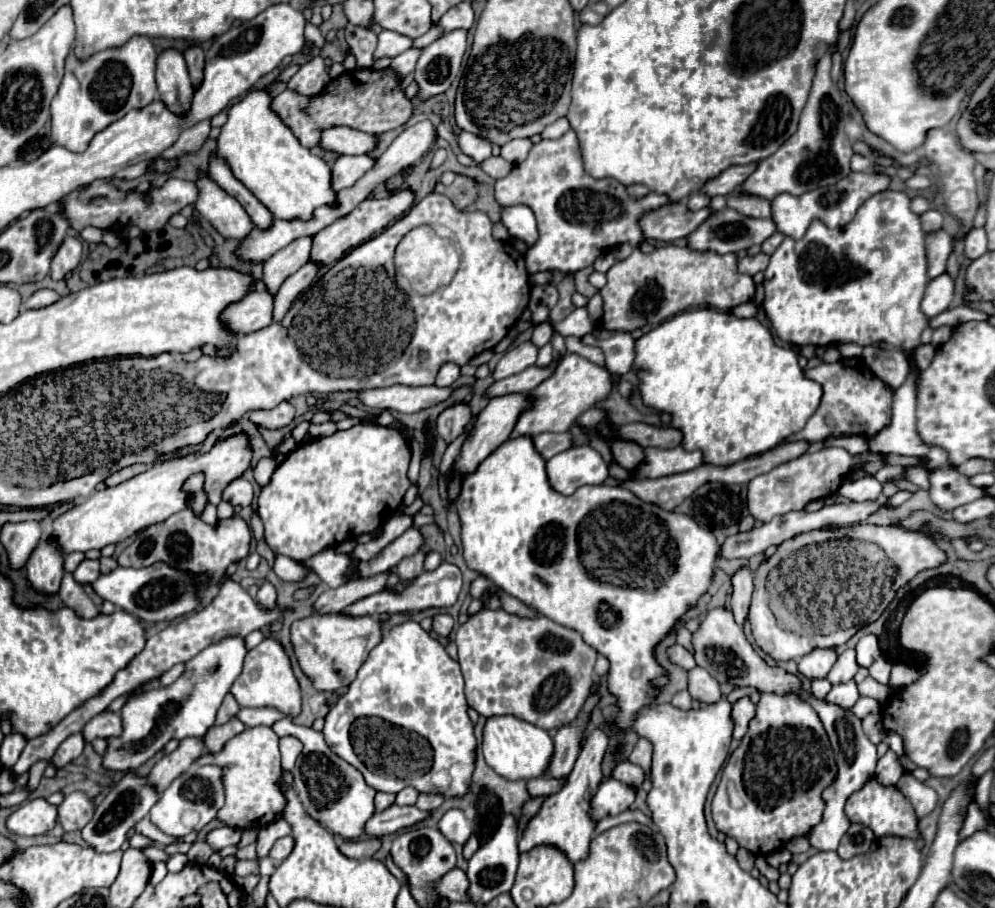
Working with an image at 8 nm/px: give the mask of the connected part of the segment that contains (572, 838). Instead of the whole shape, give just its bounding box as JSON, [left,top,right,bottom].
[520,729,608,865]

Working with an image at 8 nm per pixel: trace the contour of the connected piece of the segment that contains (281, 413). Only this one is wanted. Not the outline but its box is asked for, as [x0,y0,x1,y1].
[248,401,294,429]

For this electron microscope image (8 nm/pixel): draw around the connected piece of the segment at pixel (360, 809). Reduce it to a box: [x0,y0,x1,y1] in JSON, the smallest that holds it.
[272,719,376,841]

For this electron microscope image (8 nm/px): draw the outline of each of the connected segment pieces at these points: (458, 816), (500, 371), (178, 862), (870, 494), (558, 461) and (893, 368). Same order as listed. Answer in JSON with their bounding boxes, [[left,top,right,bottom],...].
[[440,809,472,845],[494,341,538,379],[166,853,188,873],[838,477,882,501],[546,445,608,495],[862,345,910,389]]

